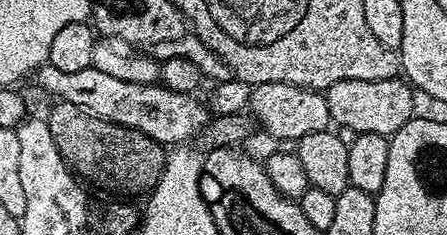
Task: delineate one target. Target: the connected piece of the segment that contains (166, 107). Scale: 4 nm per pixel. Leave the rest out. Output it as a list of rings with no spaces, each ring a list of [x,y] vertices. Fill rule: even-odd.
[[[47,63],[36,70],[37,77],[39,87],[51,93],[51,98],[76,103],[76,107],[84,107],[92,115],[148,135],[163,147],[178,147],[189,142],[186,141],[189,137],[197,138],[212,120],[207,102],[205,105],[197,101],[199,98],[193,93],[172,91],[161,83],[120,79],[114,73],[100,71],[97,67],[84,71],[60,71]]]

